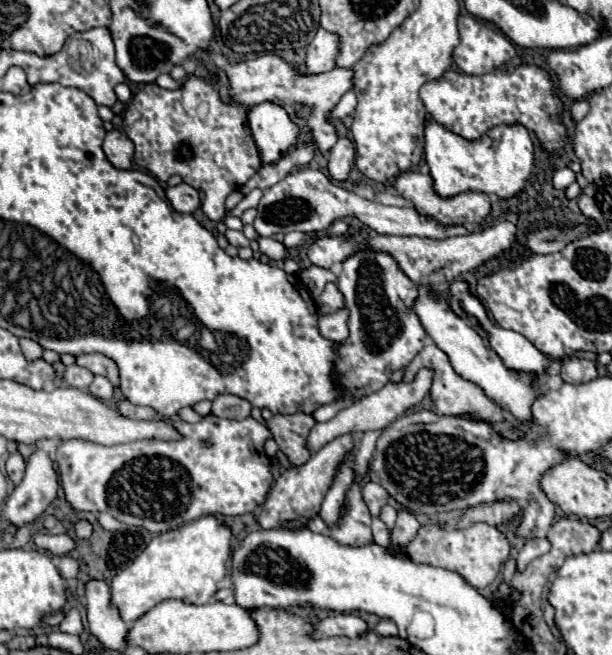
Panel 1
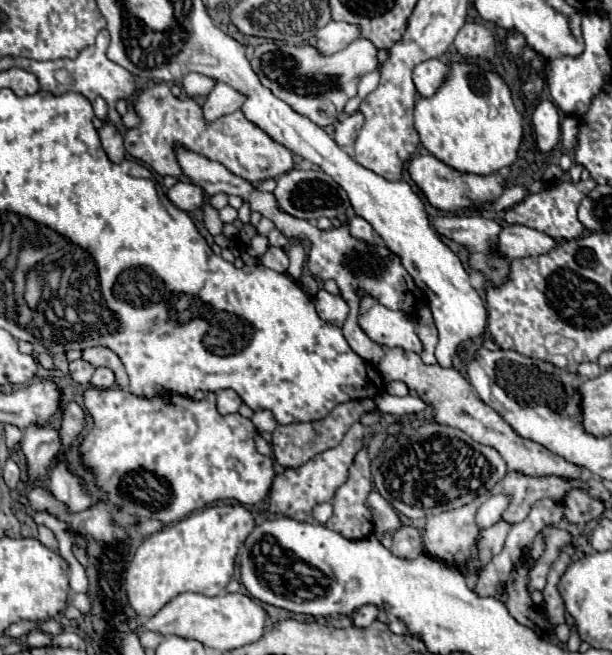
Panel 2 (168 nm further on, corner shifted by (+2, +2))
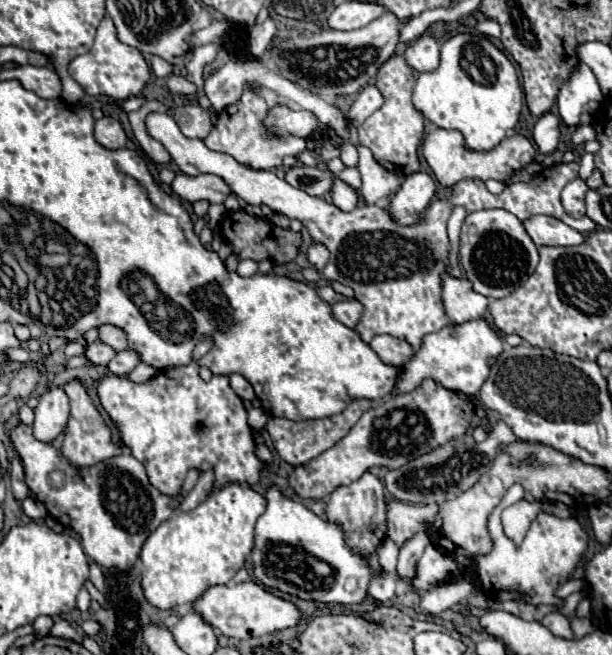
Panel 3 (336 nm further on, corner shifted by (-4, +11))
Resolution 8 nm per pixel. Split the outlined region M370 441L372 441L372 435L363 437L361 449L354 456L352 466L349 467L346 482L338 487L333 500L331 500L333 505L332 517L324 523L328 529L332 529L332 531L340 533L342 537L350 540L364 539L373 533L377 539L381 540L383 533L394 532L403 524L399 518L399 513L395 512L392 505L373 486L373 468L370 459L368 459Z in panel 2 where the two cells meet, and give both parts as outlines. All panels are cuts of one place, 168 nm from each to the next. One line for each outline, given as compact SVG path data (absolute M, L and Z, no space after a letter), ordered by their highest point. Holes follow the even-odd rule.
M372 435L363 437L361 449L354 456L352 466L349 467L348 478L335 492L331 504L333 505L333 514L328 522L325 522L325 527L332 531L340 533L346 539L357 540L364 539L374 533L372 514L366 505L366 499L369 497L370 491L373 490L373 468L371 467L370 459L368 459L368 445L372 441Z
M376 488L370 491L369 497L366 499L366 505L373 518L373 530L375 537L381 540L383 533L394 532L402 526L399 513L395 512L392 505L380 495Z

